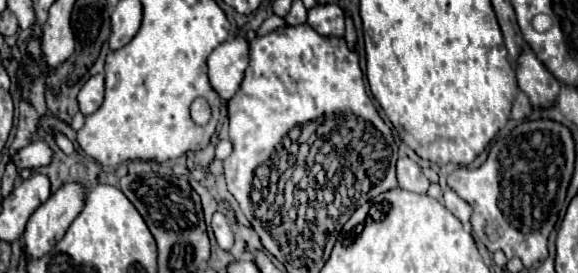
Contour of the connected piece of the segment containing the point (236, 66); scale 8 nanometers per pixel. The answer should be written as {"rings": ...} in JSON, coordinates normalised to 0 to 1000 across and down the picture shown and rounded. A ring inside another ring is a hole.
{"rings":[[[407,136],[382,158],[358,216],[362,304],[386,370],[396,370],[420,297],[420,267],[431,231],[427,143]]]}

